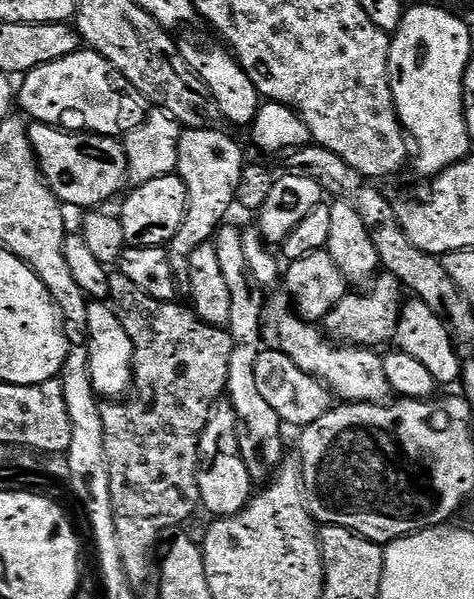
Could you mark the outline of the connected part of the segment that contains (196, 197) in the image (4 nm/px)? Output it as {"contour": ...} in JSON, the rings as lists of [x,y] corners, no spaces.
{"contour":[[[210,126],[207,128],[186,128],[182,131],[181,137],[179,138],[179,158],[177,159],[177,170],[176,175],[181,177],[183,186],[187,186],[187,210],[185,211],[185,217],[183,218],[183,226],[179,226],[179,230],[175,230],[175,238],[171,238],[167,245],[167,251],[169,254],[169,261],[173,267],[173,275],[177,278],[185,278],[189,275],[189,256],[195,254],[195,250],[199,250],[199,246],[210,243],[216,237],[217,231],[221,229],[222,224],[226,223],[229,211],[234,211],[235,201],[237,199],[237,191],[239,190],[239,174],[243,174],[245,165],[247,163],[247,157],[245,152],[228,136],[225,132],[220,132],[220,127]]]}

